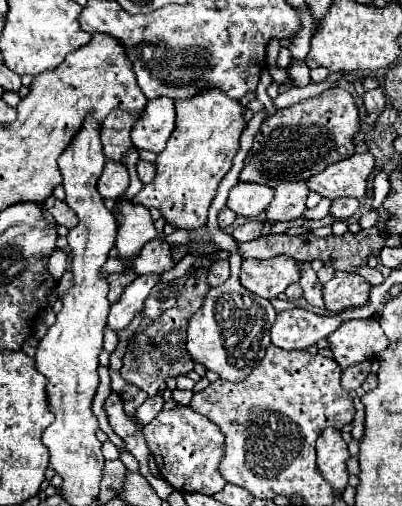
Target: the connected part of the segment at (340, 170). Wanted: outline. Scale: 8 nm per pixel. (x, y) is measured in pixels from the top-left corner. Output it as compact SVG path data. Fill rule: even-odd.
M355 153L343 161L325 167L321 173L307 181L311 191L329 199L355 197L363 199L367 191L367 179L375 171L375 157L367 153Z

